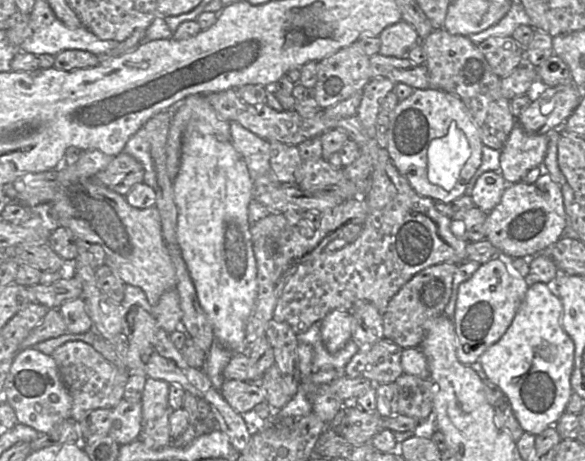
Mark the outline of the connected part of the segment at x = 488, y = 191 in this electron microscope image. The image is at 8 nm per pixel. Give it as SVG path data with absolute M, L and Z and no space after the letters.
M487 171L478 178L470 196L476 207L488 213L500 202L505 188L513 184L515 183L506 182L500 172Z

